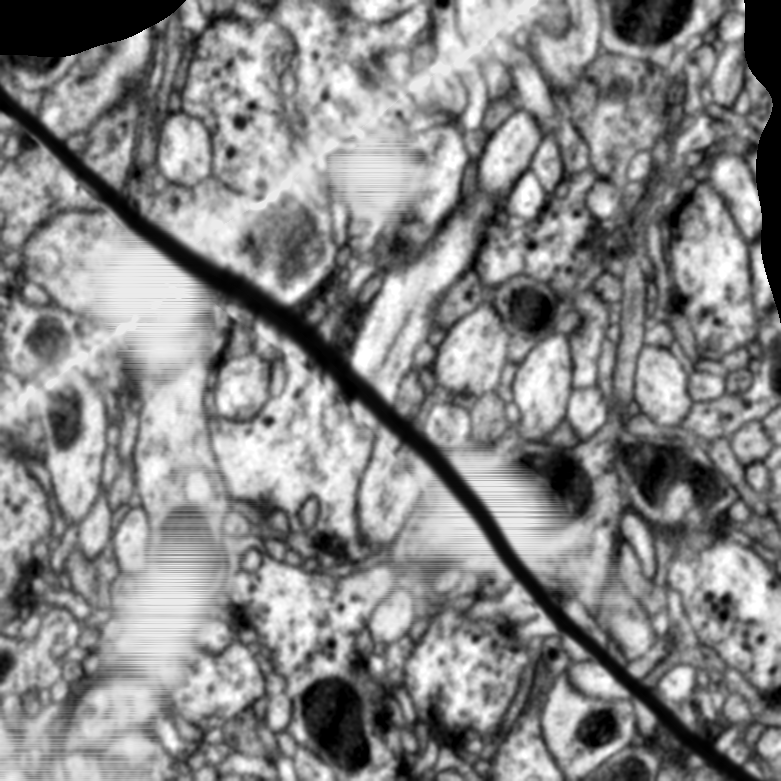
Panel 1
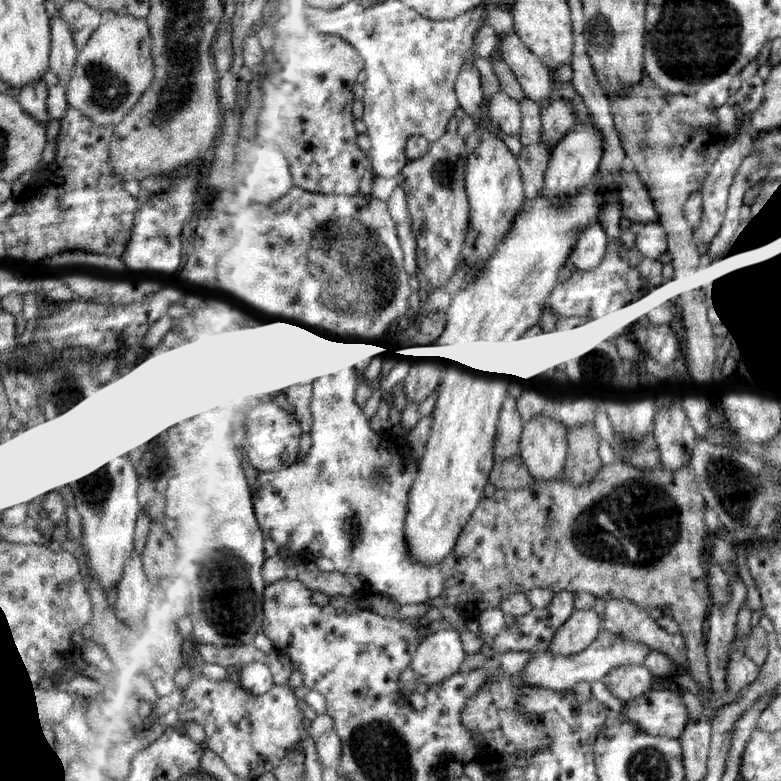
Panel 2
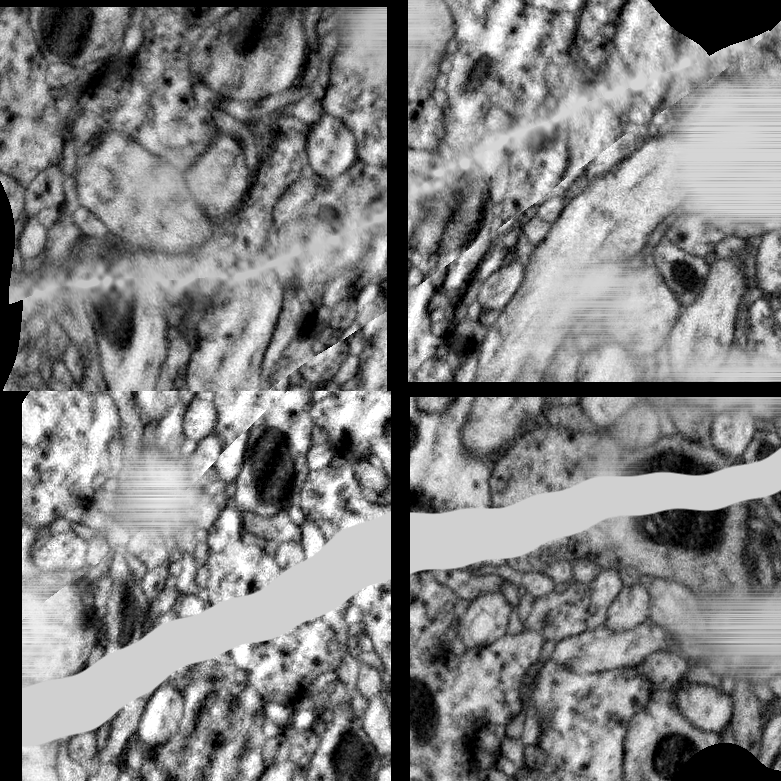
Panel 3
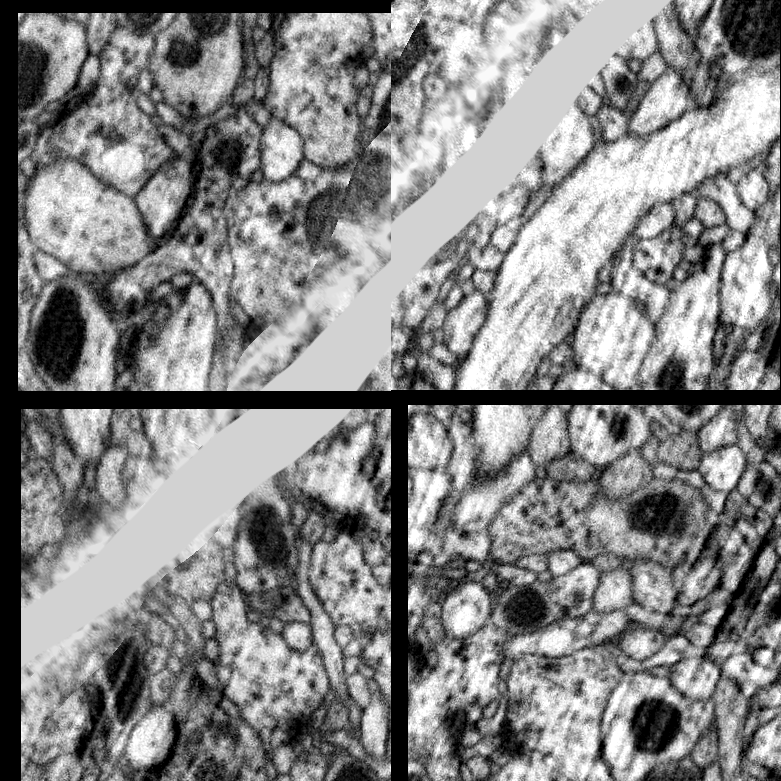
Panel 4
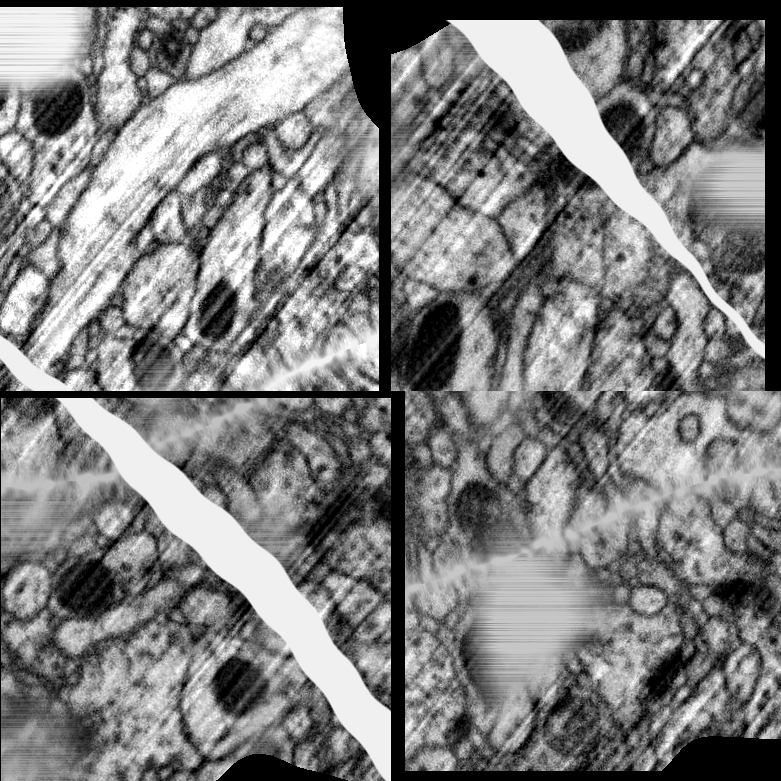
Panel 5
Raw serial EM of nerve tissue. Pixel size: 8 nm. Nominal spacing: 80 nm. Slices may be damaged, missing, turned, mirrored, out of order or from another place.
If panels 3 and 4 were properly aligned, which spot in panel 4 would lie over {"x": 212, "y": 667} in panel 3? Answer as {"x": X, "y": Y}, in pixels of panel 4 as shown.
{"x": 205, "y": 704}

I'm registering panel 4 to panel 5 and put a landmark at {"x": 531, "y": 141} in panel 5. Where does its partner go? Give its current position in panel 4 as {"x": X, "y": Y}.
{"x": 184, "y": 118}

